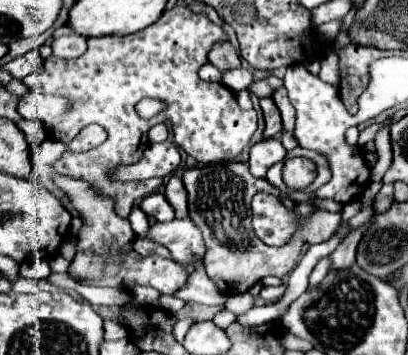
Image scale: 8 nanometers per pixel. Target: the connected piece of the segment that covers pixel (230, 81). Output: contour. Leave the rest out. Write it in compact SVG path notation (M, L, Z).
M233 69L233 71L227 71L223 73L223 81L221 81L225 87L229 87L231 91L241 91L241 89L247 89L249 83L251 83L251 73L245 71L245 69Z

